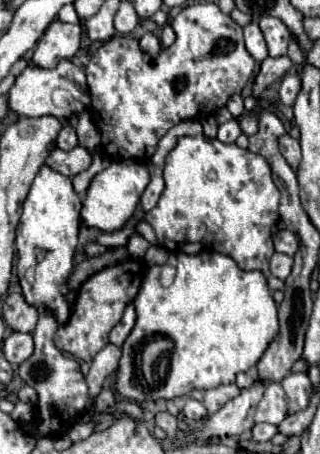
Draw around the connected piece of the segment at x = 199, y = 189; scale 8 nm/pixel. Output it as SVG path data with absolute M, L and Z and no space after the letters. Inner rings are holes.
M205 135L195 137L181 137L175 145L175 149L165 159L165 191L151 209L143 221L147 221L161 247L169 251L179 251L185 243L203 243L211 251L225 253L237 261L241 269L259 269L269 281L269 289L283 291L283 281L275 279L269 273L269 257L273 255L273 241L271 241L271 229L279 221L279 189L275 187L271 179L271 169L267 161L251 153L249 149L241 149L235 143L221 143L219 139L207 139Z

